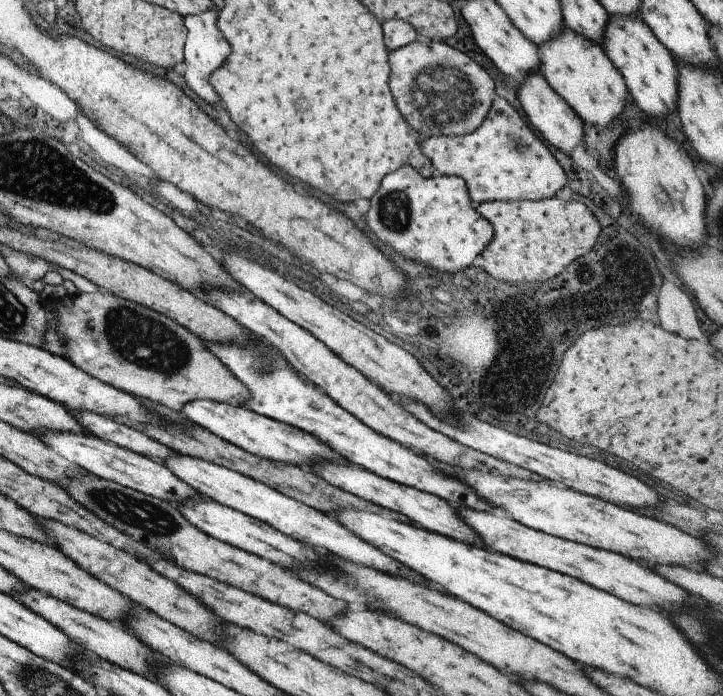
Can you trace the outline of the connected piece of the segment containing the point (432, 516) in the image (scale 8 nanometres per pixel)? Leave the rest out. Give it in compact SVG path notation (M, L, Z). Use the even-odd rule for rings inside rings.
M345 461L310 465L307 470L313 471L329 484L351 493L357 498L362 498L378 507L404 514L412 523L418 524L425 530L477 547L483 546L483 544L480 544L481 539L477 536L477 533L474 533L473 529L461 520L458 512L447 501L438 496L381 478L367 469L362 469Z

